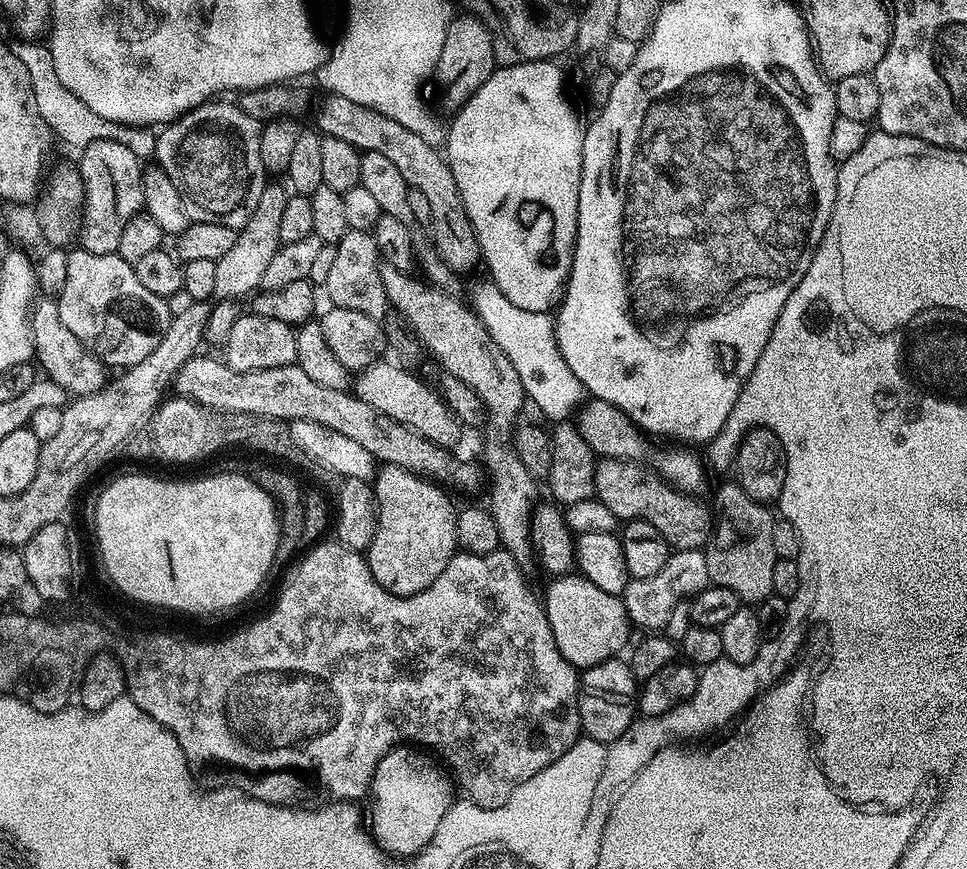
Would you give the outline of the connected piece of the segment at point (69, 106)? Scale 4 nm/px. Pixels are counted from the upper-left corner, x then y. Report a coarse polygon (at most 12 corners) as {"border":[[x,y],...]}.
{"border":[[28,38],[18,54],[38,114],[57,141],[83,150],[113,140],[142,162],[155,157],[151,127],[115,124],[62,84],[51,47]]}

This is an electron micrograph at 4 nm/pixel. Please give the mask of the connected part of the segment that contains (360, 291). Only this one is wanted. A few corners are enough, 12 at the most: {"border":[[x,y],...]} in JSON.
{"border":[[349,228],[322,286],[327,303],[383,321],[382,257]]}

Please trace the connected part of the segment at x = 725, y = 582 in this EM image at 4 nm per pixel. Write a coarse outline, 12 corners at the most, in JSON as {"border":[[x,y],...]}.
{"border":[[738,482],[716,492],[702,551],[745,605],[773,595],[777,517]]}

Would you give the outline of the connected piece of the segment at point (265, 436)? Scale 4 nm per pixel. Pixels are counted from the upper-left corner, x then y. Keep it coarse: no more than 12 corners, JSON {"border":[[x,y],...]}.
{"border":[[165,399],[124,440],[140,460],[250,446],[309,465],[287,421]]}

